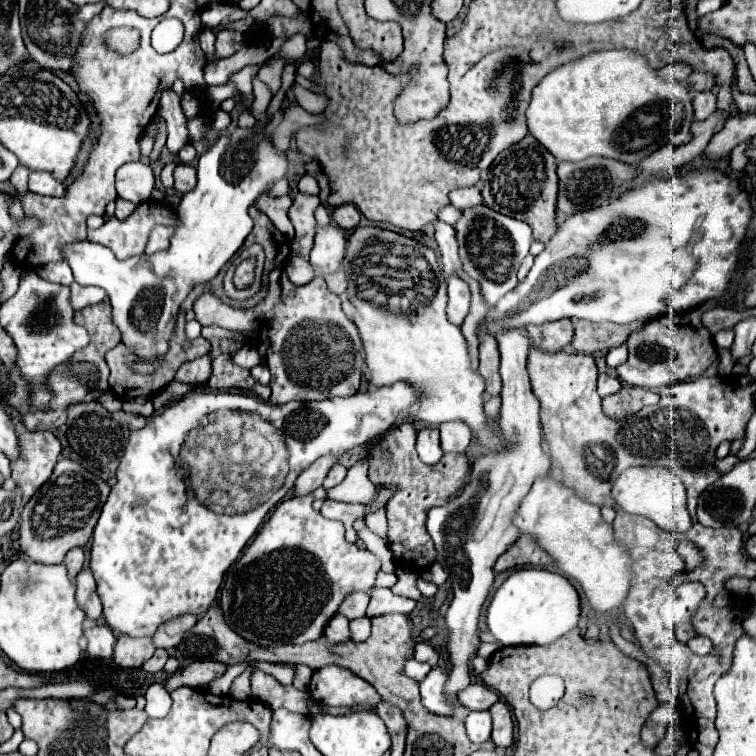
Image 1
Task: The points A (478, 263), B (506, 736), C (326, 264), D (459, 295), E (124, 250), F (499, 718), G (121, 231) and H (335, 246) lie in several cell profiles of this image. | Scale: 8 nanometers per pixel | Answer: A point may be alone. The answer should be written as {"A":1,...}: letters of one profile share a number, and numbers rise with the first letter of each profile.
{"A":1,"B":2,"C":3,"D":4,"E":5,"F":2,"G":5,"H":3}

